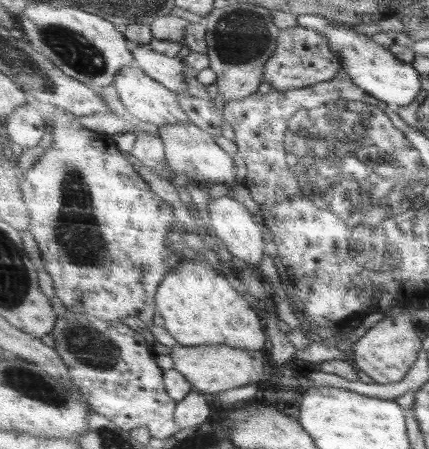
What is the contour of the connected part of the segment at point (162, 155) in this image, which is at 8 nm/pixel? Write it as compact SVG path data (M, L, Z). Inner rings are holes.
M136 130L137 143L132 150L132 154L136 159L147 167L157 170L164 178L171 180L172 176L164 165L169 165L167 162L167 153L163 139L148 132L139 132Z

